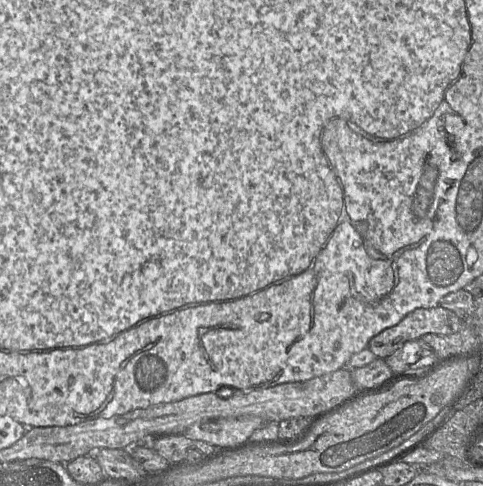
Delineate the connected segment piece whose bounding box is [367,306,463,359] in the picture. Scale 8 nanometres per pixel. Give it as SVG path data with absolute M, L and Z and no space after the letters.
M436 306L418 308L407 314L398 324L374 336L367 346L377 358L385 359L405 342L426 334L456 333L463 321L451 310Z

